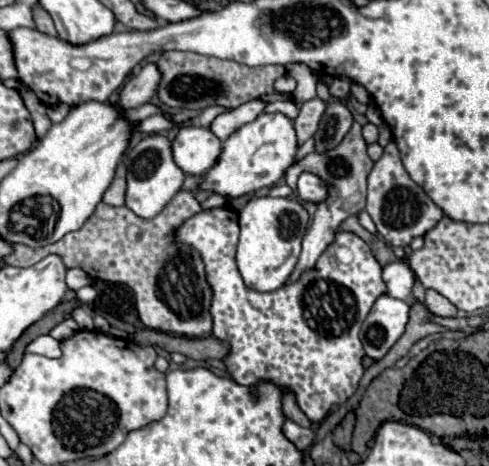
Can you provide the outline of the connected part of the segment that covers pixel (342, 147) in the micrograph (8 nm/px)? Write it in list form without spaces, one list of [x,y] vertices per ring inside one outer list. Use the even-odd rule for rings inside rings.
[[[354,121],[352,129],[346,133],[346,137],[342,139],[342,143],[332,149],[332,151],[324,151],[324,153],[310,153],[306,155],[300,163],[292,165],[286,173],[286,183],[294,189],[296,187],[296,177],[302,173],[302,171],[308,171],[308,173],[314,173],[314,175],[322,175],[322,181],[328,185],[328,197],[324,201],[318,203],[318,209],[316,209],[316,215],[312,219],[312,225],[308,229],[308,233],[304,235],[304,243],[302,243],[302,255],[300,255],[300,261],[294,269],[294,273],[290,275],[290,281],[296,281],[300,277],[302,271],[306,269],[312,269],[316,265],[316,259],[322,255],[322,251],[332,243],[336,231],[338,231],[338,225],[350,217],[350,215],[358,215],[362,209],[364,209],[364,203],[366,203],[366,177],[368,173],[372,171],[372,165],[374,161],[368,157],[366,153],[366,141],[362,137],[362,127],[360,123]]]

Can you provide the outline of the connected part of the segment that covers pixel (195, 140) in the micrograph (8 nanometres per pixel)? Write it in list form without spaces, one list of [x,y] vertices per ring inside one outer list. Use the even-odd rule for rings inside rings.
[[[182,127],[172,139],[174,163],[190,175],[204,175],[220,155],[222,141],[204,127]]]

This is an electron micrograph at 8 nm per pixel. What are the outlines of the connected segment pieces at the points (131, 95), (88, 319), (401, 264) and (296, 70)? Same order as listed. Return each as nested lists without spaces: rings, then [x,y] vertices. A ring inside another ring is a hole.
[[[146,65],[138,75],[134,75],[120,91],[118,107],[134,109],[150,101],[150,97],[156,93],[156,87],[160,83],[160,71],[156,65]]]
[[[82,305],[72,311],[72,319],[80,325],[80,329],[88,329],[88,331],[96,329],[94,323],[92,323],[92,311],[86,311]]]
[[[394,261],[384,267],[382,279],[386,283],[386,295],[394,299],[408,299],[414,287],[414,273],[408,267],[408,261]]]
[[[292,63],[286,65],[286,71],[290,77],[298,81],[298,87],[294,89],[292,97],[296,103],[304,103],[316,97],[316,73],[310,67],[304,67],[304,63]]]

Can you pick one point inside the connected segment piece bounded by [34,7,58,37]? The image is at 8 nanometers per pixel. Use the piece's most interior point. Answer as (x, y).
(43, 22)

